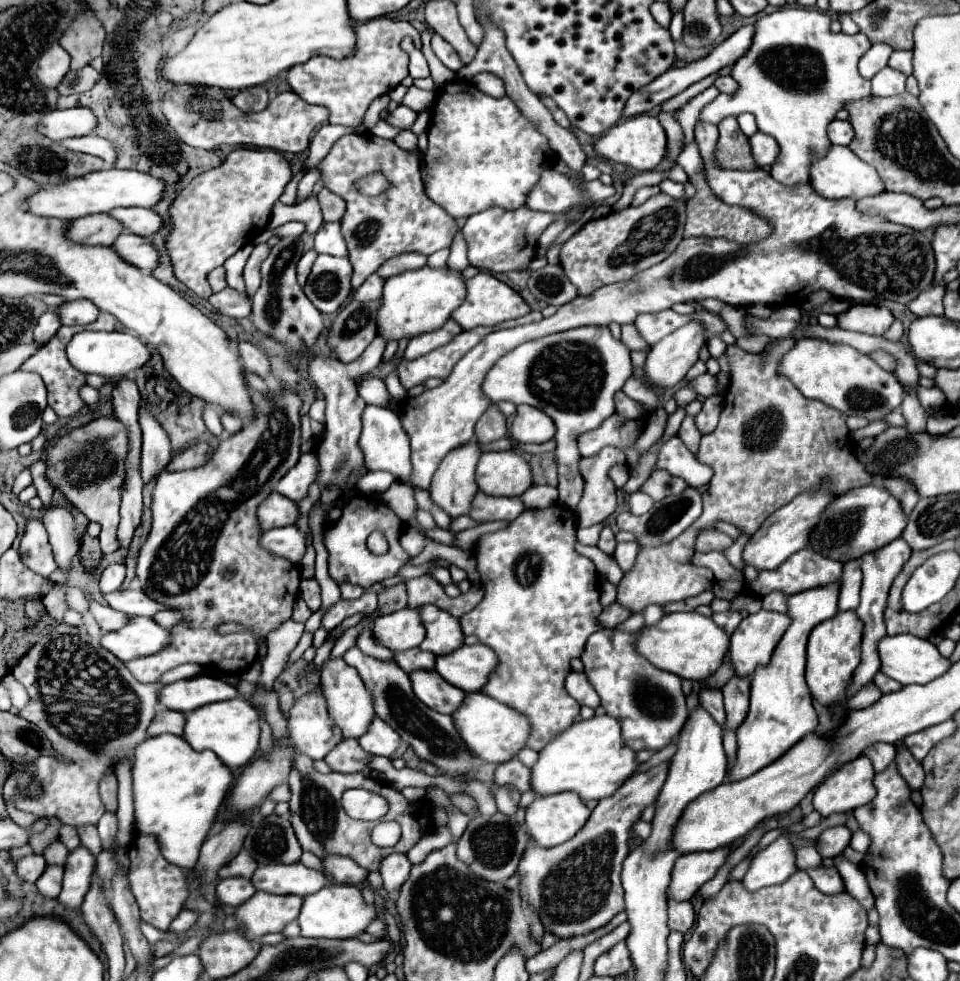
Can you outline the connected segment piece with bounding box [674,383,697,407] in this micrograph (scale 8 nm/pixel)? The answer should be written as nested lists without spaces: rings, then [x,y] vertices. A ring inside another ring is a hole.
[[[687,383],[683,388],[681,388],[675,395],[674,398],[677,401],[677,406],[686,406],[697,397],[690,383]]]

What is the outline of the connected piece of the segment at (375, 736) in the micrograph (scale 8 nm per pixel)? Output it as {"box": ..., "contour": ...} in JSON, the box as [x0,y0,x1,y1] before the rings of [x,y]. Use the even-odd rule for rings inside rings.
{"box":[358,717,400,757],"contour":[[[378,717],[372,719],[366,735],[362,735],[358,741],[364,751],[372,755],[384,755],[384,757],[390,757],[400,745],[398,733]]]}

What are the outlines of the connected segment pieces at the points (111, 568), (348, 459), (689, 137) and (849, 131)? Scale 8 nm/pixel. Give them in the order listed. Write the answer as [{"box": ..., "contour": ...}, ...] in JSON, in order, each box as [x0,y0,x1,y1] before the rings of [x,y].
[{"box":[100,565,126,593],"contour":[[[108,565],[100,577],[102,593],[118,591],[120,585],[124,583],[124,577],[126,577],[126,565]]]},{"box":[308,337,386,487],"contour":[[[376,337],[366,347],[366,351],[354,363],[348,363],[348,365],[338,361],[332,355],[316,355],[316,353],[308,355],[308,375],[326,399],[326,433],[324,433],[324,439],[316,447],[316,455],[320,461],[320,479],[318,479],[320,487],[326,483],[338,483],[342,487],[346,479],[350,477],[352,469],[362,469],[364,465],[364,455],[358,447],[358,437],[362,429],[360,417],[366,403],[358,395],[356,379],[366,377],[374,367],[378,367],[384,347],[386,347],[384,339]]]},{"box":[674,87,720,147],"contour":[[[708,87],[706,91],[698,93],[696,97],[692,97],[682,109],[678,109],[674,115],[678,119],[678,123],[682,123],[682,131],[684,131],[684,141],[682,147],[686,147],[688,143],[694,141],[694,125],[698,121],[698,113],[702,111],[704,105],[708,105],[720,91],[716,87]]]},{"box":[828,119,854,145],"contour":[[[834,119],[830,125],[828,125],[828,137],[832,141],[832,145],[848,145],[854,137],[854,129],[848,121],[838,121]]]}]

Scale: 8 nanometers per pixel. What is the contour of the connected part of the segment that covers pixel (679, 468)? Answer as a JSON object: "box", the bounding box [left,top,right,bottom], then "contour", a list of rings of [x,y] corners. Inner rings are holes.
{"box":[654,435,712,487],"contour":[[[678,435],[660,443],[654,469],[668,471],[670,475],[684,479],[690,487],[708,485],[712,479],[712,469],[708,465],[702,465]]]}

